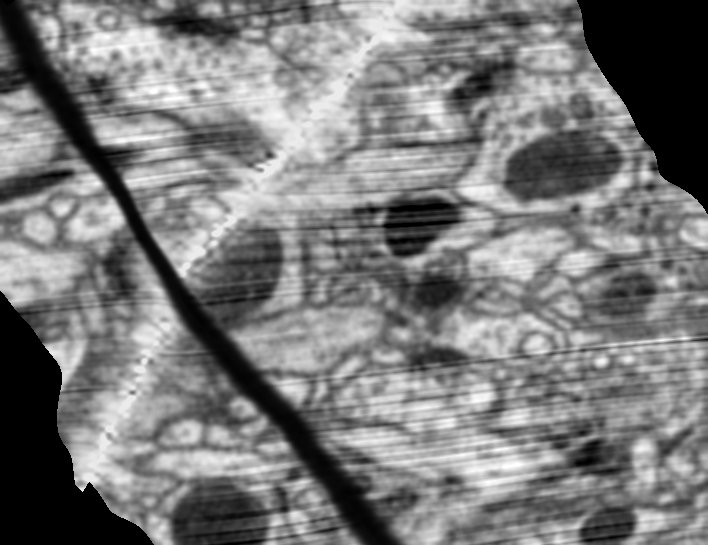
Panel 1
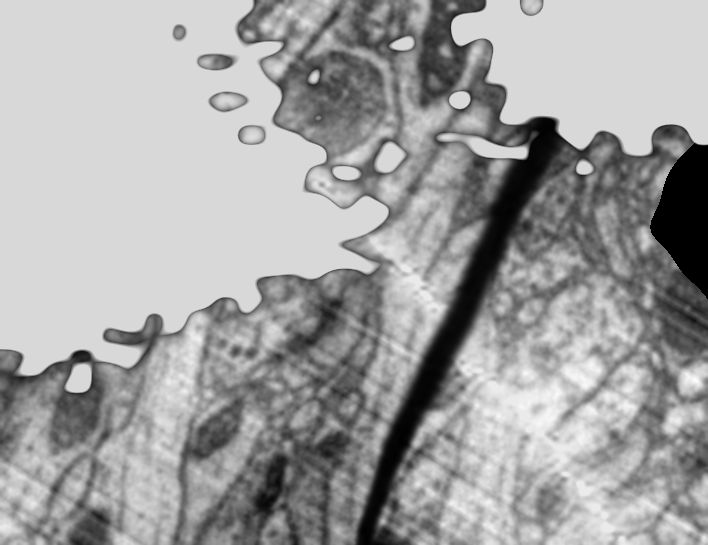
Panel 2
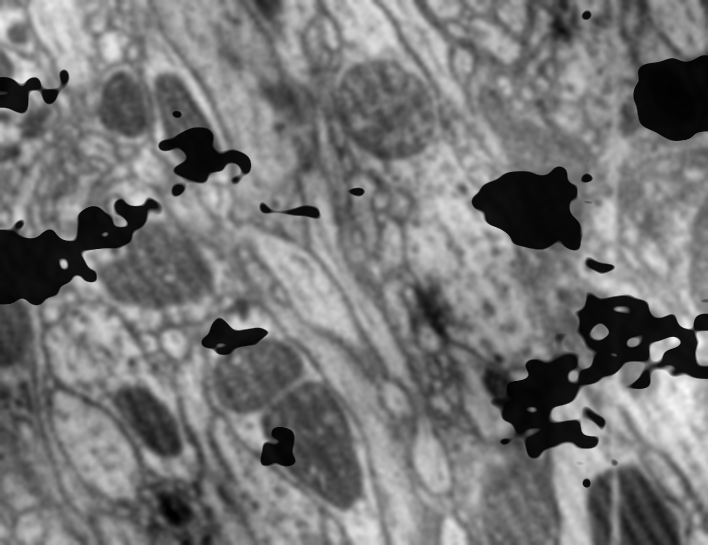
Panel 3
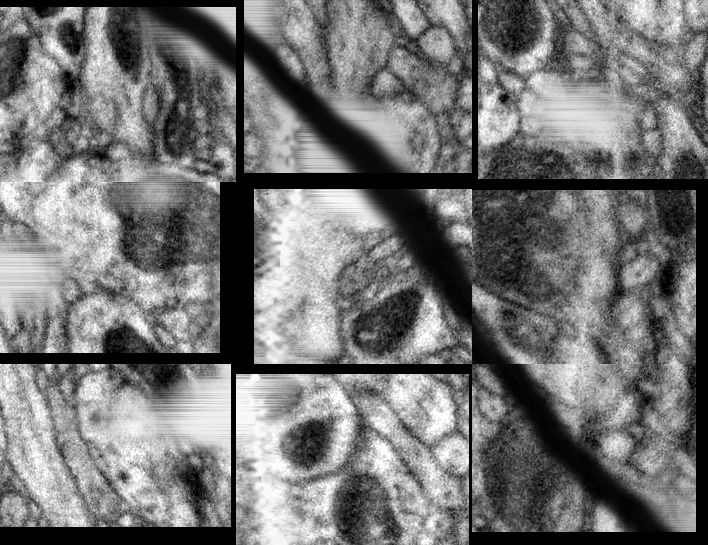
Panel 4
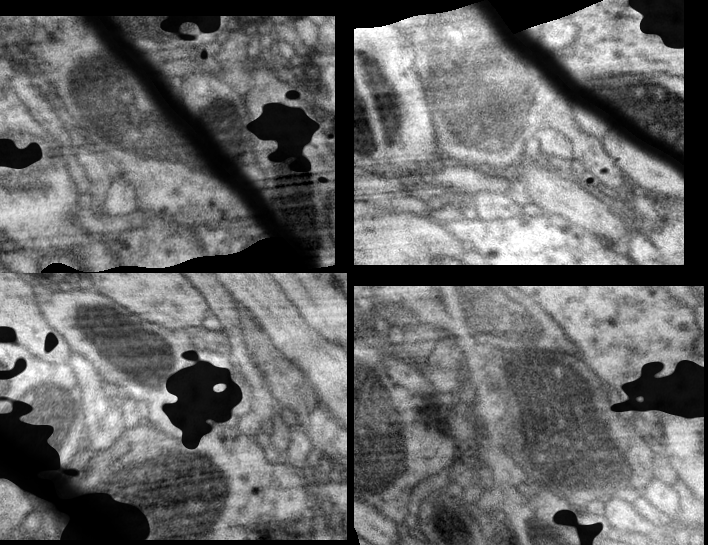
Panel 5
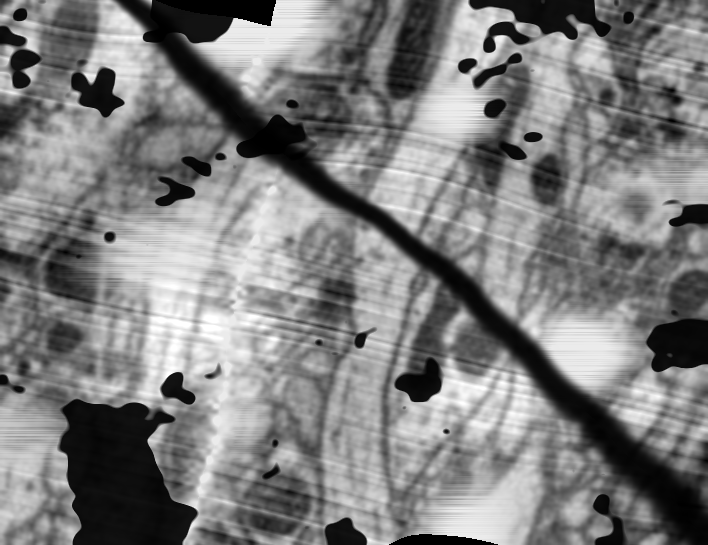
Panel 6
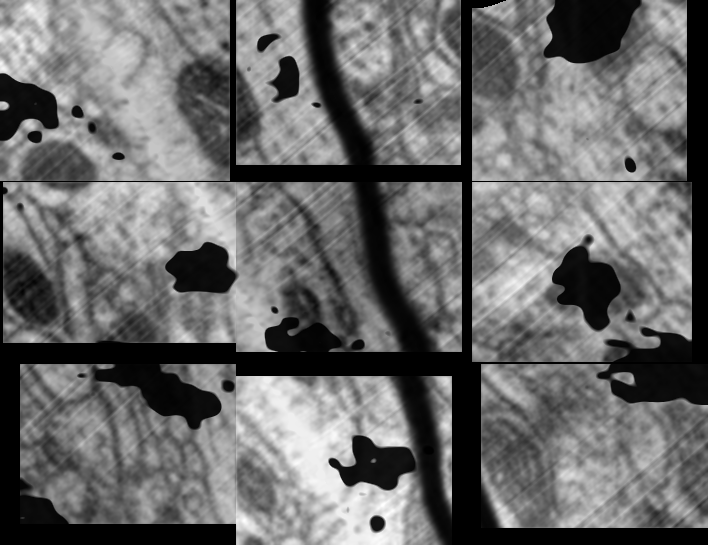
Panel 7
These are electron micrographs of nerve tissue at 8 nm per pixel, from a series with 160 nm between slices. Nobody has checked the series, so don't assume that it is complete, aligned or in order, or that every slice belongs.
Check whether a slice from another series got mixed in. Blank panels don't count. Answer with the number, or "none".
none

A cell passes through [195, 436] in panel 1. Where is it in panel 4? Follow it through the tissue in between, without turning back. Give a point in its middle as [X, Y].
[410, 18]

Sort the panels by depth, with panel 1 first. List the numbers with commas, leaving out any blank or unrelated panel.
1, 4, 5, 3, 2, 6, 7

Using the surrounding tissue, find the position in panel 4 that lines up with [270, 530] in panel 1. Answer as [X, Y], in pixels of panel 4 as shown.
[545, 63]

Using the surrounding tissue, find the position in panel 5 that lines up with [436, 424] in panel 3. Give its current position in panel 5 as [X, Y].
[575, 128]

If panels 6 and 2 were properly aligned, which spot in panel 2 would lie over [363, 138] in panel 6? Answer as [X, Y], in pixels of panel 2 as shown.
[392, 128]

